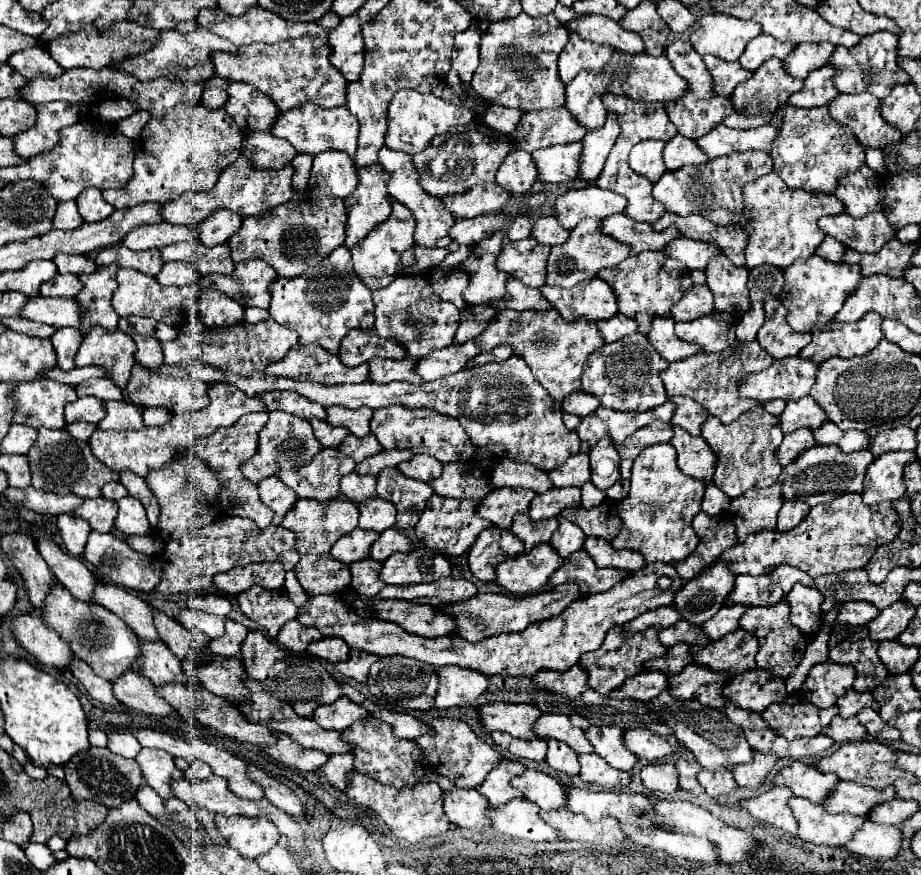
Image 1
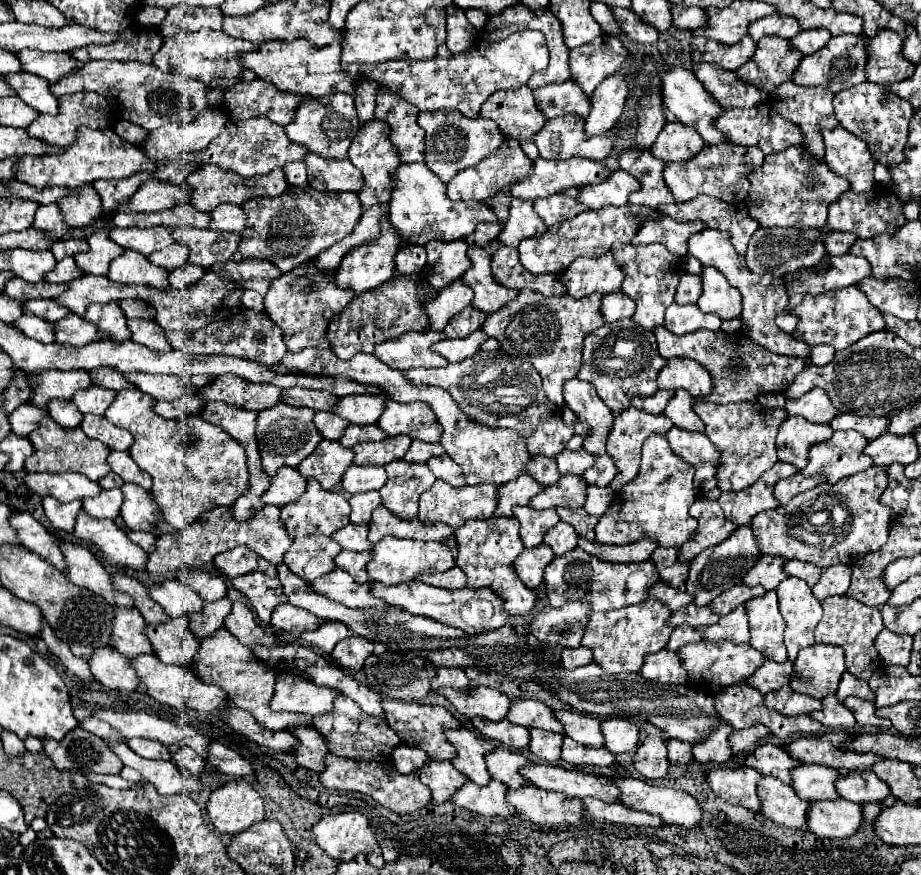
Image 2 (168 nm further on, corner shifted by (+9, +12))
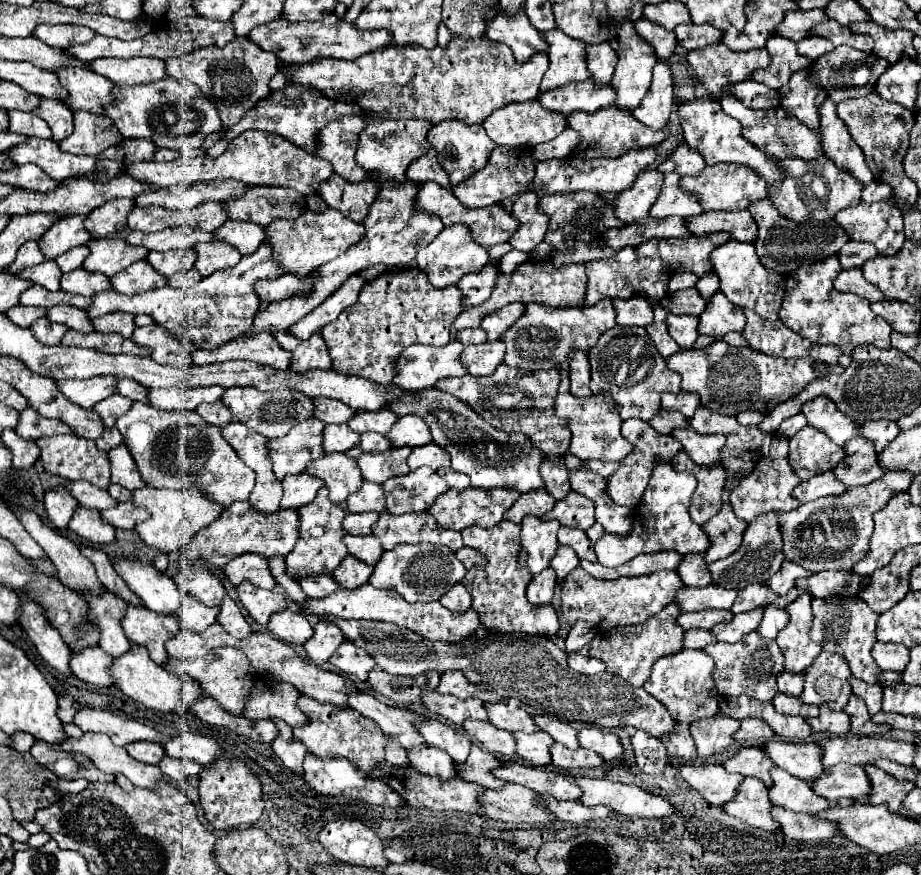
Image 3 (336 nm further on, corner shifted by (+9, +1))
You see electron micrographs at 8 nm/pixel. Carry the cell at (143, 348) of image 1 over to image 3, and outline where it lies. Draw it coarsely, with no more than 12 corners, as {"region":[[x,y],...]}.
{"region":[[160,325],[136,327],[132,341],[162,365],[190,367],[190,341]]}

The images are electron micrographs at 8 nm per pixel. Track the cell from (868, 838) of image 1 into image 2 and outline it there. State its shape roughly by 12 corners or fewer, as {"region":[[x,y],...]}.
{"region":[[812,802],[806,828],[818,838],[848,838],[860,804]]}

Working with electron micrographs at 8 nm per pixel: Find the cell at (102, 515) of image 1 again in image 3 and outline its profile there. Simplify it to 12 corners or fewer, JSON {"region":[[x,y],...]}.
{"region":[[130,501],[100,515],[116,529],[132,529],[148,513]]}

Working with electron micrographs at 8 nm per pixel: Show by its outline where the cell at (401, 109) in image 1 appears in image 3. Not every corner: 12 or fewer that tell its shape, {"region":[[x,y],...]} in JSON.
{"region":[[428,149],[412,161],[406,177],[416,183],[434,181],[452,189],[448,173]]}

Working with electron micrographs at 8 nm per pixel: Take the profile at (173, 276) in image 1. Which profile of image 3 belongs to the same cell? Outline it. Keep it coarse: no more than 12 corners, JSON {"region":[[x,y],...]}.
{"region":[[194,249],[148,253],[146,259],[158,273],[172,277],[192,269]]}

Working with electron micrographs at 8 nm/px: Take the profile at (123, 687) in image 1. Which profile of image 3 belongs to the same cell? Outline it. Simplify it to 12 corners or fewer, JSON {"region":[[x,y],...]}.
{"region":[[100,647],[72,653],[72,673],[112,687],[112,657]]}

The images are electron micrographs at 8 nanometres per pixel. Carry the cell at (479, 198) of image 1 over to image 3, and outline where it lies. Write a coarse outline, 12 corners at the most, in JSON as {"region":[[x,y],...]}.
{"region":[[496,147],[452,193],[480,209],[526,191],[530,147]]}

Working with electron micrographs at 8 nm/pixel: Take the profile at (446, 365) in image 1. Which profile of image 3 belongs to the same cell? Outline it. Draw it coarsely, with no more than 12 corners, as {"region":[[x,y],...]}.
{"region":[[500,341],[470,345],[460,359],[470,375],[490,375],[504,359]]}

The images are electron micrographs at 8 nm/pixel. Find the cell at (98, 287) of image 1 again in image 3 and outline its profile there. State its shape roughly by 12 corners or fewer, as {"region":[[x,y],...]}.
{"region":[[92,239],[82,267],[106,277],[134,261],[148,249],[124,239]]}

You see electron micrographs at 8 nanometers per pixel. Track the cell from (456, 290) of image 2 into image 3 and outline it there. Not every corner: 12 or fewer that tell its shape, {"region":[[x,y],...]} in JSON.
{"region":[[498,265],[460,279],[464,309],[490,297]]}

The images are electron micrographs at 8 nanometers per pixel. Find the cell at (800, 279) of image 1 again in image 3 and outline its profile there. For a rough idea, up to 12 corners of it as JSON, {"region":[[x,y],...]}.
{"region":[[844,269],[836,277],[840,293],[856,293],[882,301],[880,289],[860,269]]}

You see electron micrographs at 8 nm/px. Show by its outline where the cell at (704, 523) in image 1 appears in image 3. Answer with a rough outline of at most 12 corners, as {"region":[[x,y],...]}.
{"region":[[730,505],[702,529],[710,539],[704,561],[712,563],[742,545],[746,523]]}

